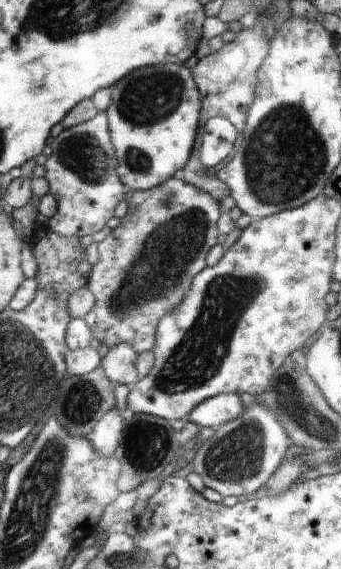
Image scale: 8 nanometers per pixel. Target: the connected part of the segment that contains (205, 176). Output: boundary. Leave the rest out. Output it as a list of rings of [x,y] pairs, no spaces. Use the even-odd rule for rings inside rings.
[[[195,141],[191,156],[185,167],[180,172],[180,178],[186,183],[195,185],[198,189],[208,192],[217,202],[221,201],[230,195],[229,189],[217,178],[217,173],[223,167],[224,163],[208,169],[203,167],[198,159],[200,151],[199,141]]]

